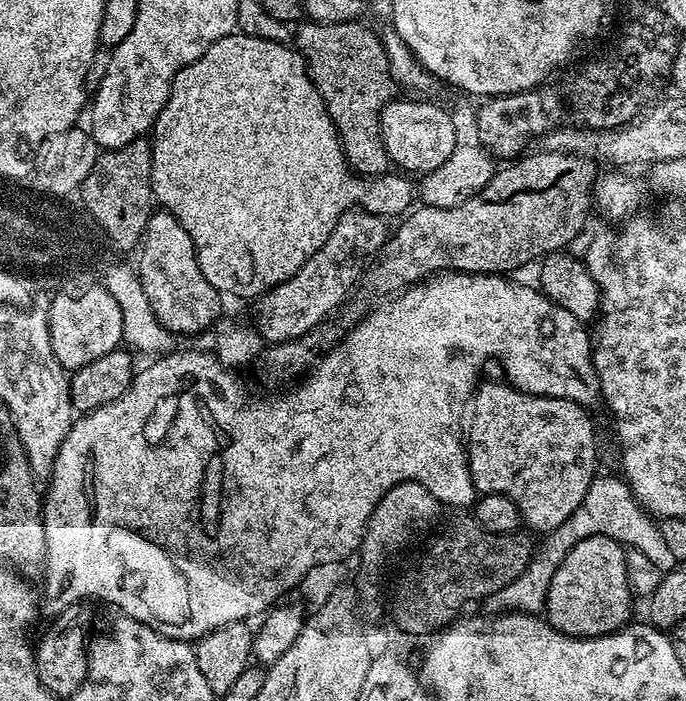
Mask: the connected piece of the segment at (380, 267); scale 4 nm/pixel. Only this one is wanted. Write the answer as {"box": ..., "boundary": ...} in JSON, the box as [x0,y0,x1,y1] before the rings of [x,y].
{"box":[362,150,598,298],"boundary":[[[536,150],[533,156],[524,154],[509,168],[501,167],[490,178],[488,185],[474,198],[453,208],[417,207],[399,221],[396,233],[387,237],[374,262],[367,265],[362,276],[363,287],[377,292],[380,298],[399,294],[405,288],[439,273],[441,270],[465,274],[512,274],[523,264],[539,261],[550,252],[569,247],[568,243],[584,228],[584,219],[593,207],[593,184],[598,177],[598,164],[585,156],[569,152]]]}

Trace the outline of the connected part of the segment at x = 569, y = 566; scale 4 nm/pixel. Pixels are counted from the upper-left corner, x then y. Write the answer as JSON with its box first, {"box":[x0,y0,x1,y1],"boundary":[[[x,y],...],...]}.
{"box":[544,536,634,638],"boundary":[[[605,536],[578,542],[578,546],[562,558],[558,570],[554,570],[544,603],[548,623],[573,638],[609,636],[625,627],[633,619],[634,593],[626,578],[624,553],[619,542]]]}

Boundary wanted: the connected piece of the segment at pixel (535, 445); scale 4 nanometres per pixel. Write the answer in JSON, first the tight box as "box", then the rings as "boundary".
{"box":[466,382,596,534],"boundary":[[[507,382],[481,383],[470,401],[470,419],[466,424],[468,469],[477,493],[496,492],[514,502],[521,521],[539,534],[553,532],[586,498],[596,469],[596,432],[587,411],[569,400],[553,396],[535,396],[519,392]]]}

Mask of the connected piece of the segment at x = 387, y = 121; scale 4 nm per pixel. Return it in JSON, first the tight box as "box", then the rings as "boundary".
{"box":[380,98,458,174],"boundary":[[[394,98],[380,115],[380,133],[386,146],[386,154],[393,165],[396,164],[401,173],[423,174],[438,170],[442,162],[454,154],[458,143],[456,124],[452,116],[444,108],[436,104],[427,104],[424,98]]]}

